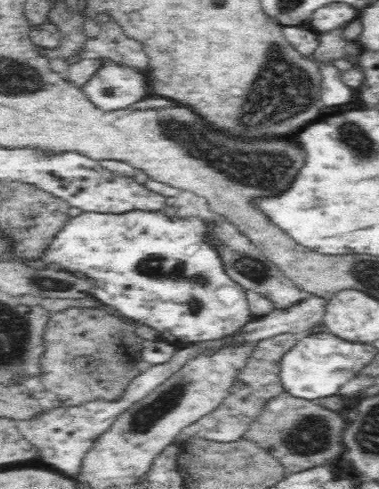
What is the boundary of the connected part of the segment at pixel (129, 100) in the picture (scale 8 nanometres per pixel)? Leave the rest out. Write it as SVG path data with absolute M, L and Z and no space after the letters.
M104 56L98 58L102 64L96 72L81 86L88 100L98 108L106 111L130 108L146 96L146 82L140 70L132 66L123 66Z

